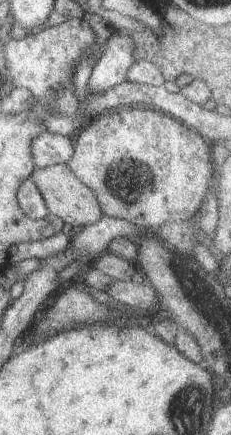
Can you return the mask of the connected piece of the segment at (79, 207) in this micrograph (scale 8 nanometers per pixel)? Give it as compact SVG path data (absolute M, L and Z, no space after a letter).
M60 163L52 165L52 167L36 168L29 179L36 183L49 214L58 217L68 225L72 225L73 229L79 230L88 227L103 217L102 209L100 209L92 189L83 185L82 181L72 174L67 164Z

